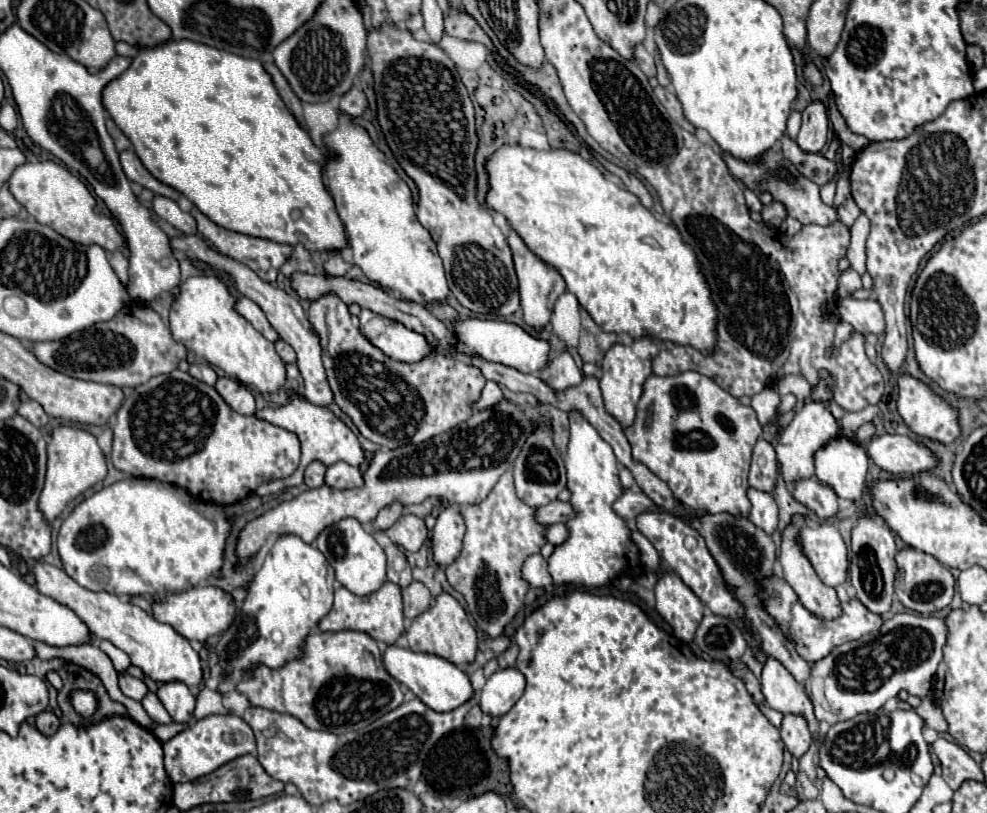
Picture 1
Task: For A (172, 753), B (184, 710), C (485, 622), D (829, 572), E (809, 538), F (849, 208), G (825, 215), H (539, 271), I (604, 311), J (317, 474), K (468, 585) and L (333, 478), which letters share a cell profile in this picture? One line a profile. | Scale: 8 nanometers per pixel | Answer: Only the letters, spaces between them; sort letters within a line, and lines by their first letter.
A
B
C K
D E
F
G
H
I
J
L

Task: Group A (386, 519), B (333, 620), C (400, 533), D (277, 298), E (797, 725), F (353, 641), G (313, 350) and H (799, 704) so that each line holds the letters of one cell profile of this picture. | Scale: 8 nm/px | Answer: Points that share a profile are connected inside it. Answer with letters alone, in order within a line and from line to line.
A
B
C
D G
E
F
H

